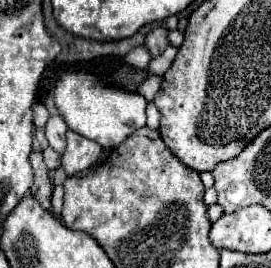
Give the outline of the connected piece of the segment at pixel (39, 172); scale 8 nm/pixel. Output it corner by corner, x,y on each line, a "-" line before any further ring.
32,153
30,155
30,163
32,163
32,169
34,169
34,185
32,185
32,195
40,201
40,205
48,211
52,205
50,205
50,197
52,197
52,183
50,183
50,177
48,177
48,167
44,165
42,161
42,153

